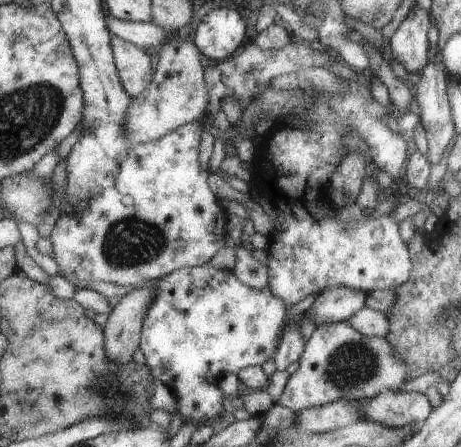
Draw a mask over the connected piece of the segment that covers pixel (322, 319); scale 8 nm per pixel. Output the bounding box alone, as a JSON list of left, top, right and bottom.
[308,286,369,325]

